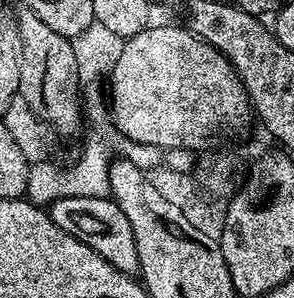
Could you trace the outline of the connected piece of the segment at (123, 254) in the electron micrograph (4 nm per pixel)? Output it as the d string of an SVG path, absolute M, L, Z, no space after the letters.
M111 197L58 198L47 209L47 214L54 226L59 226L66 230L66 234L78 238L78 242L86 242L90 250L109 261L115 269L131 276L139 271L138 252L135 249L130 222L127 221L126 214L122 213L122 208Z

